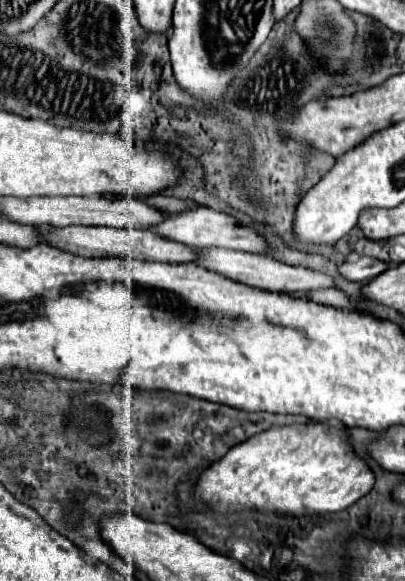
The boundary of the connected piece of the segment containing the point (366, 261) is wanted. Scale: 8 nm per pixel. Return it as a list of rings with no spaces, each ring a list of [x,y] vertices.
[[[362,256],[362,258],[346,260],[344,264],[338,266],[338,272],[350,282],[364,282],[364,280],[374,278],[374,274],[380,274],[384,268],[386,268],[384,262],[378,262],[376,258]]]

